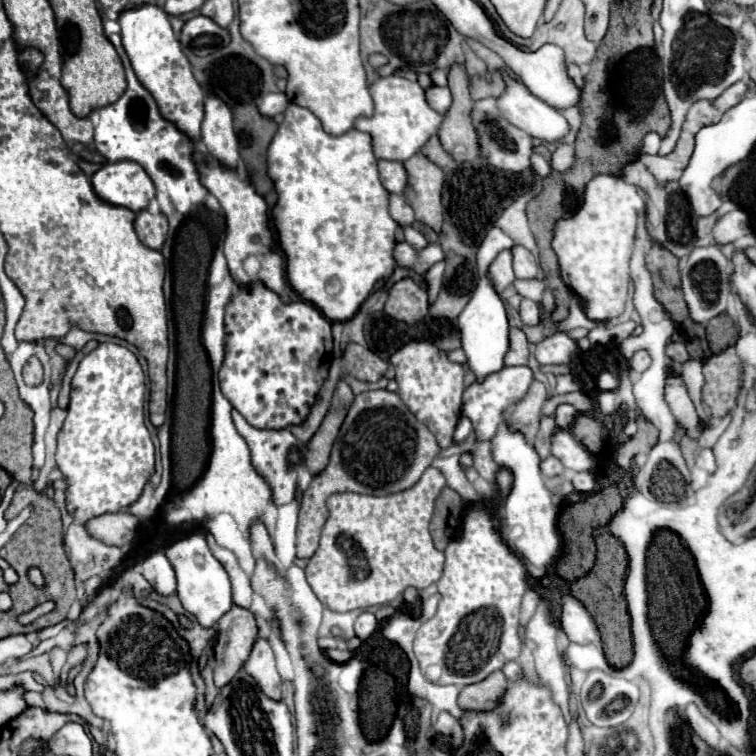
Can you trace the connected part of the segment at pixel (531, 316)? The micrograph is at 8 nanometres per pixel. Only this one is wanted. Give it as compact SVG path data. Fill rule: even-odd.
M523 298L523 300L521 300L519 314L521 314L521 320L523 320L527 326L537 326L537 324L539 324L539 310L537 310L537 304L535 304L533 300Z

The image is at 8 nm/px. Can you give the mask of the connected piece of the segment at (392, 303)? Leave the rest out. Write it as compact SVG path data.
M403 278L391 286L389 298L385 302L385 312L409 326L421 322L429 312L427 292L419 288L411 278Z

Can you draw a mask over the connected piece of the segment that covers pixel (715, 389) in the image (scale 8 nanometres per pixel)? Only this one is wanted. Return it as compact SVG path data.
M733 346L703 360L703 376L705 376L703 402L709 406L713 418L723 418L727 414L727 410L737 402L737 396L741 390L741 370L743 370L743 364Z

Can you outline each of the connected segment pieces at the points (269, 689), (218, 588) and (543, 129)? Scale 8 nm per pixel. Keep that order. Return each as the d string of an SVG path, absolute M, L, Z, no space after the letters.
M265 638L255 640L253 650L243 668L261 684L261 690L267 696L273 696L275 700L281 698L281 676L277 672L275 654Z
M193 532L189 536L183 536L181 540L177 540L175 544L171 544L165 550L165 556L169 558L175 576L177 576L177 596L183 604L183 608L195 616L195 620L201 624L201 628L211 628L223 614L229 612L229 608L233 606L231 600L231 582L229 576L225 572L225 568L221 566L221 562L213 556L205 534L201 532Z
M505 74L503 78L507 82L507 90L503 96L497 98L501 114L533 138L545 142L563 140L569 130L567 120L555 108L547 106L543 100L533 96L521 82Z

